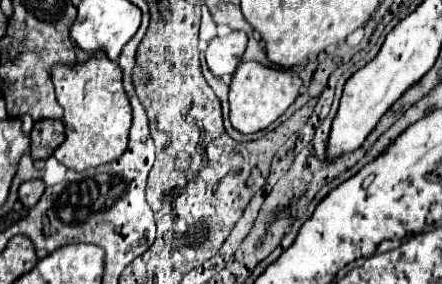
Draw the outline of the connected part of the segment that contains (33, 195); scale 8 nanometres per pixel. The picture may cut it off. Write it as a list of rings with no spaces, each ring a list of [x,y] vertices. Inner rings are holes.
[[[37,179],[37,181],[25,181],[19,187],[19,201],[25,207],[33,207],[41,199],[43,191],[45,191],[45,183],[41,179]]]

